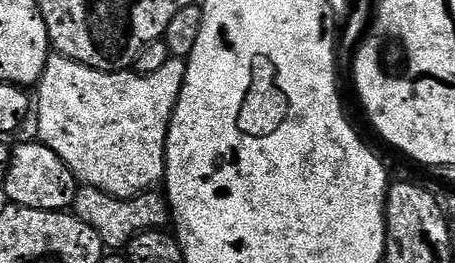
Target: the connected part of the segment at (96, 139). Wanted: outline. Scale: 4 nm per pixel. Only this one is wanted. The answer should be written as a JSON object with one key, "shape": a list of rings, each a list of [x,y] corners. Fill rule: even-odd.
{"shape":[[[62,56],[51,57],[44,63],[42,76],[39,78],[35,86],[35,92],[37,92],[37,100],[35,96],[35,107],[33,110],[33,120],[35,118],[37,122],[37,134],[38,141],[46,147],[47,150],[54,152],[59,161],[70,170],[74,175],[76,181],[79,181],[89,187],[92,191],[102,193],[107,197],[114,198],[118,201],[130,201],[139,195],[150,191],[156,183],[159,184],[162,181],[164,174],[164,144],[167,141],[168,124],[171,119],[171,108],[175,106],[176,100],[179,98],[179,90],[183,86],[184,74],[187,71],[186,61],[184,59],[177,59],[175,57],[169,58],[166,63],[155,70],[155,72],[149,75],[135,76],[129,70],[126,71],[102,71],[89,69],[85,65],[81,65],[79,62],[74,62],[71,59],[64,58]]]}

